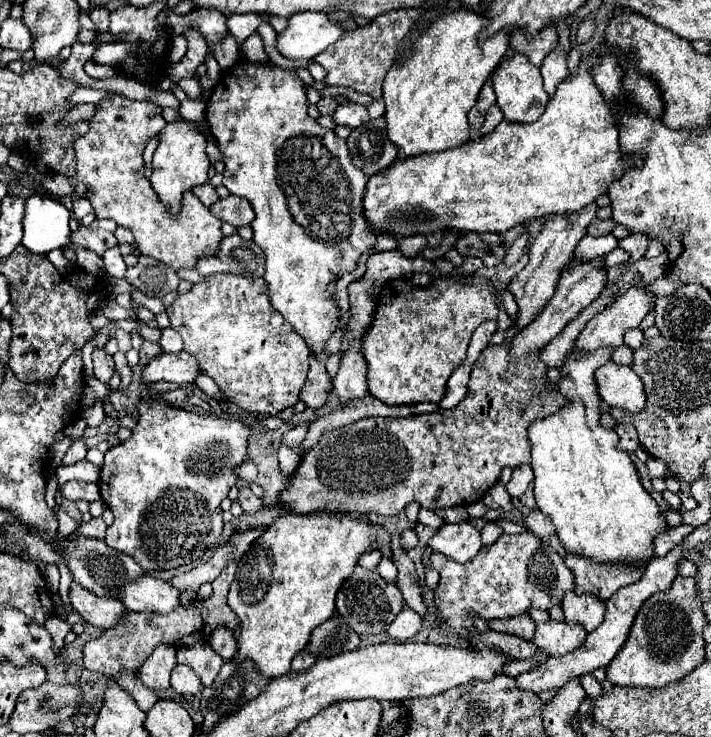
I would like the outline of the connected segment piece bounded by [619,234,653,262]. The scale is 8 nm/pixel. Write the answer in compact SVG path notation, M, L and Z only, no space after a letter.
M631 234L623 240L619 240L619 248L627 250L631 254L631 262L637 262L639 258L643 258L643 254L651 242L653 240L649 240L645 234Z

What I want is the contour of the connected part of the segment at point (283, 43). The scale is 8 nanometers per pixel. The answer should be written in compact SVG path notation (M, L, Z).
M301 12L289 18L289 26L277 36L277 48L289 60L309 60L343 34L345 28L325 12Z

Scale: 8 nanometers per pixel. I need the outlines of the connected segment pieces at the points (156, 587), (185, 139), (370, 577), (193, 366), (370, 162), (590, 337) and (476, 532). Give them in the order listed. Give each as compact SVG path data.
M143 574L137 580L129 582L125 588L121 588L119 600L125 604L127 610L133 612L165 614L179 604L179 592L167 580Z
M181 118L177 122L167 122L165 128L157 134L157 140L159 140L159 146L153 156L151 184L153 184L155 192L159 194L161 202L165 202L171 212L177 212L179 204L181 204L181 194L185 190L191 190L193 186L209 180L209 176L207 176L209 156L205 152L207 138L199 132L195 122Z
M355 568L353 576L345 580L337 594L337 612L345 618L345 622L351 626L357 634L385 634L393 618L403 610L403 596L401 590L395 584L385 582L377 572L369 572L365 568Z
M187 352L181 354L159 354L147 366L143 366L143 382L173 382L177 386L193 384L195 378L201 374L197 368L197 360Z
M383 116L369 120L361 128L355 128L349 134L347 144L353 156L353 162L367 176L381 172L383 168L393 164L393 160L397 158L397 148L387 138L387 122Z
M633 286L629 288L625 294L621 294L613 304L609 304L603 312L599 312L597 316L593 316L587 326L581 330L577 342L575 342L575 348L577 350L583 350L583 352L591 352L591 350L597 350L601 346L611 346L611 348L617 348L623 344L623 334L631 328L637 328L639 322L653 310L653 302L655 302L655 296L645 288L645 286Z
M471 522L443 524L429 540L429 546L457 562L469 562L481 550L481 530Z

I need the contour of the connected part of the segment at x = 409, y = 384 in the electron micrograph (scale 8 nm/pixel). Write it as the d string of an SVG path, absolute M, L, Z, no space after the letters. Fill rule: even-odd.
M485 276L469 278L437 278L429 288L409 286L405 280L395 280L385 284L383 298L375 308L373 322L363 336L363 358L367 362L367 384L369 392L385 404L417 404L417 402L441 402L449 376L463 364L467 358L467 346L475 328L485 320L495 320L499 314L499 294L493 282Z

